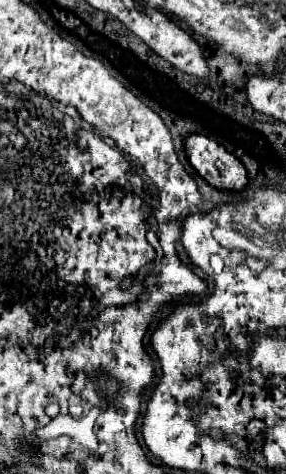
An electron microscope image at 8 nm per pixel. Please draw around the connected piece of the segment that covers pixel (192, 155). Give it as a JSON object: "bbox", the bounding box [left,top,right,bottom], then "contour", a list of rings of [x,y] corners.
{"bbox":[183,134,247,190],"contour":[[[191,134],[183,140],[189,164],[205,178],[211,186],[219,190],[243,190],[247,184],[247,170],[235,156],[231,156],[215,140]]]}

